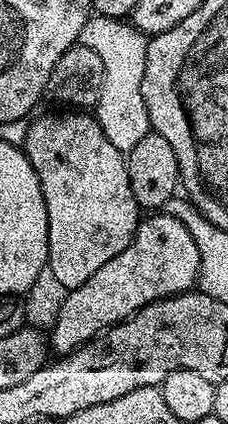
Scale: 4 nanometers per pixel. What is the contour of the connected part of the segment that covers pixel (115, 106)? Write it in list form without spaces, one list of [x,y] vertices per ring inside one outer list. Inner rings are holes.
[[[92,17],[84,25],[80,43],[102,59],[102,88],[96,108],[100,129],[104,129],[104,137],[108,137],[116,149],[123,153],[130,151],[140,137],[152,130],[142,92],[144,61],[148,57],[147,36],[137,31],[133,22]]]

